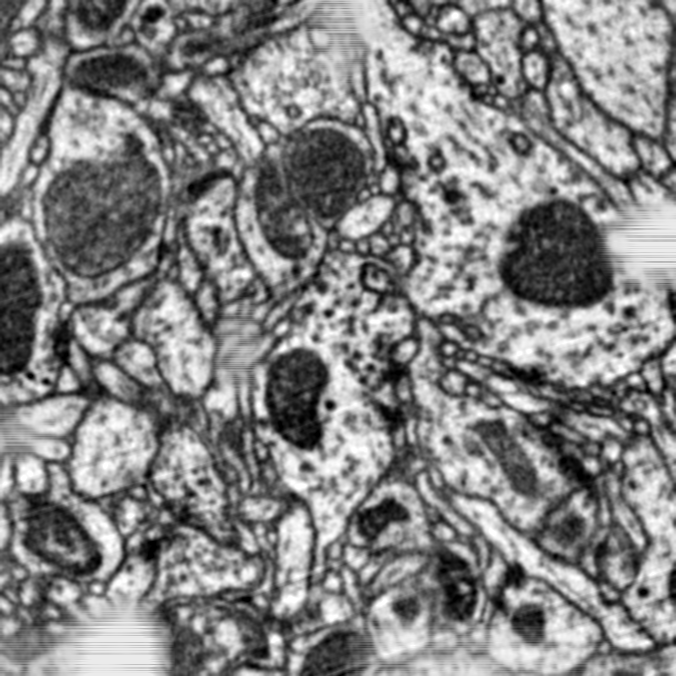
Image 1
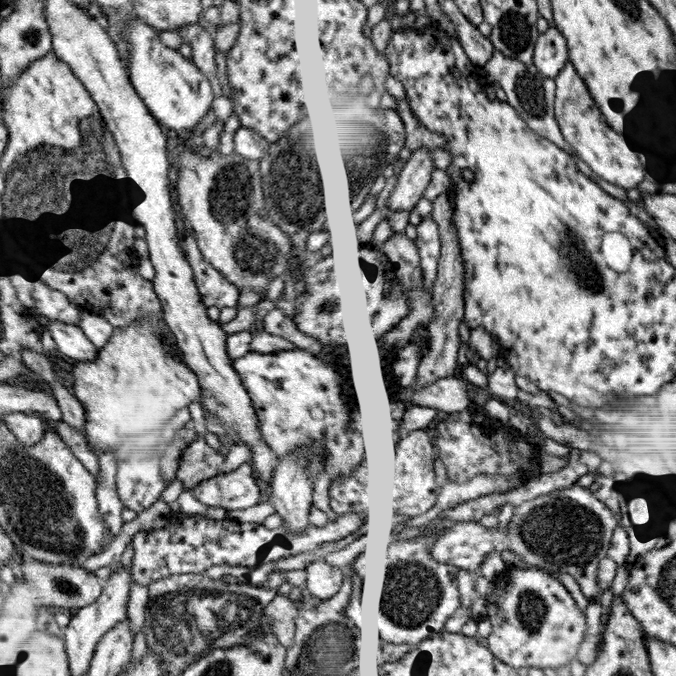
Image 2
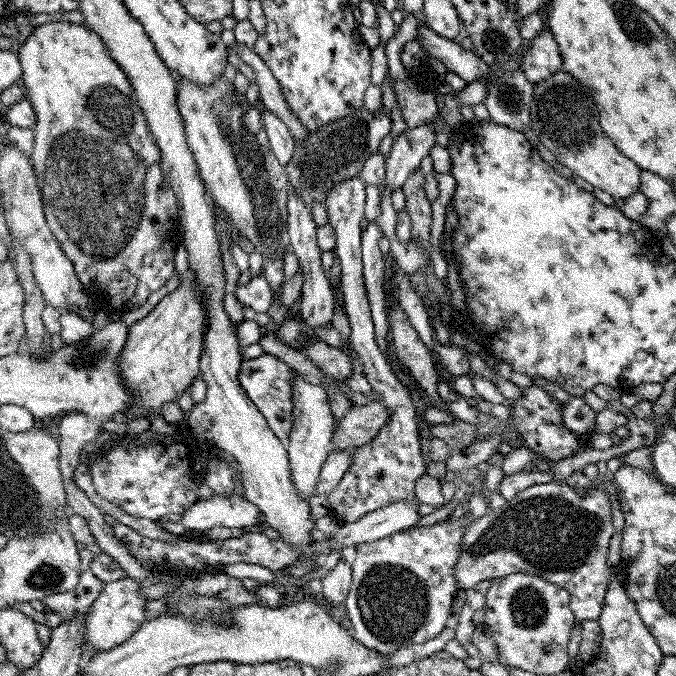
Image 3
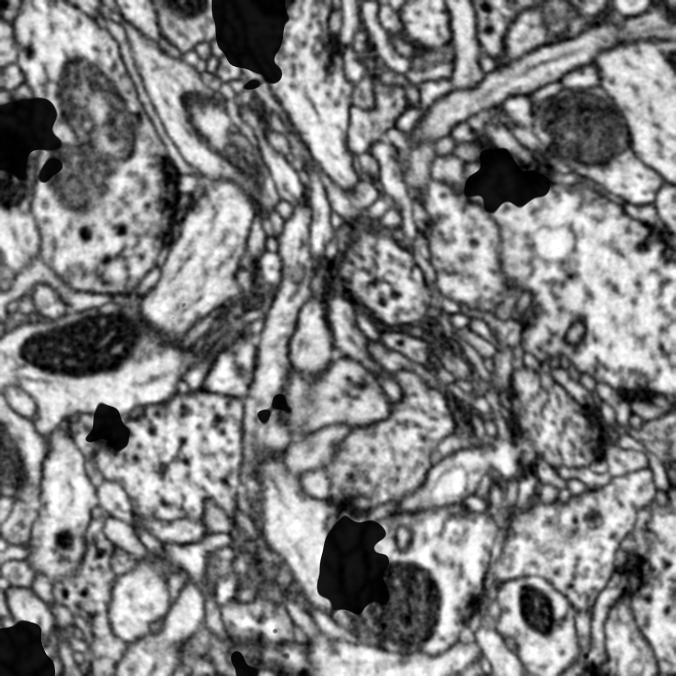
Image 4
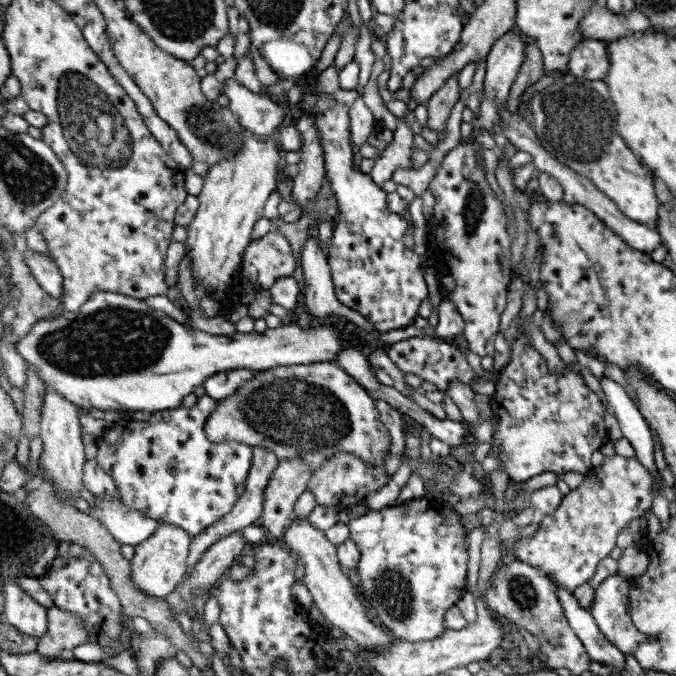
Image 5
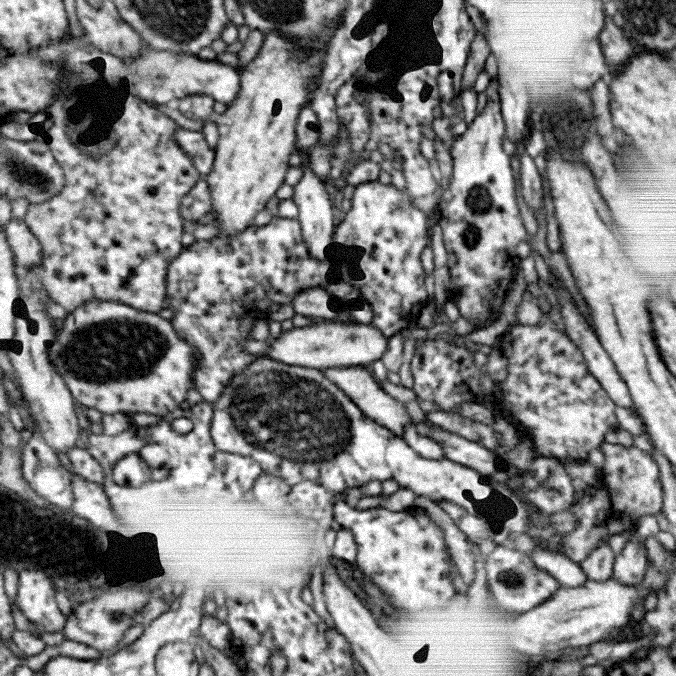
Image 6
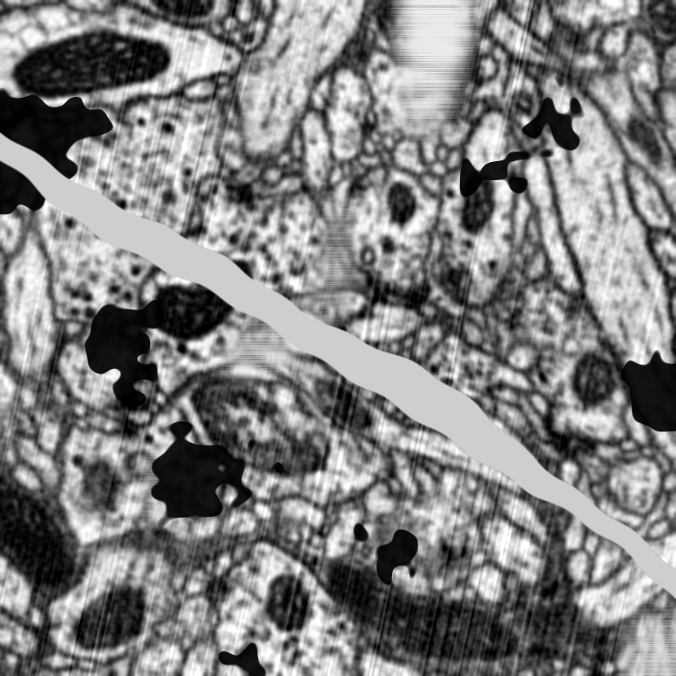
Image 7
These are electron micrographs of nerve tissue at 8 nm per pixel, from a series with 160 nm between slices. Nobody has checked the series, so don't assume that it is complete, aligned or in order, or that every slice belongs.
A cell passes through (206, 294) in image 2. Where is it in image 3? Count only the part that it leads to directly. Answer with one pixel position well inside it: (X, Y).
(257, 294)

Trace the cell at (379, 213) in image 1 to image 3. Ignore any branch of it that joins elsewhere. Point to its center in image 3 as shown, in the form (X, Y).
(408, 153)

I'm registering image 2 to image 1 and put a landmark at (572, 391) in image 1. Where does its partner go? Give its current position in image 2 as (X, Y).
(575, 408)

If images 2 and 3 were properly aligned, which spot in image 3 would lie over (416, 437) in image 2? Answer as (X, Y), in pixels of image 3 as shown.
(397, 452)

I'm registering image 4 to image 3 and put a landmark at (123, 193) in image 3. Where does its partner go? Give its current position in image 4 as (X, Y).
(110, 182)

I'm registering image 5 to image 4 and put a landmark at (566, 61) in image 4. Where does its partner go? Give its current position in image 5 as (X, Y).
(560, 47)

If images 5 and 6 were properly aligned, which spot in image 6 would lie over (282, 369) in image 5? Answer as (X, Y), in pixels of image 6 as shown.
(291, 373)

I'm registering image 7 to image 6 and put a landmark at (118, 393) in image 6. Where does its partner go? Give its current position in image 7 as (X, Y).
(106, 397)

